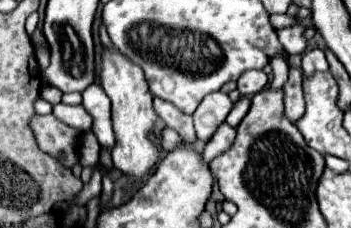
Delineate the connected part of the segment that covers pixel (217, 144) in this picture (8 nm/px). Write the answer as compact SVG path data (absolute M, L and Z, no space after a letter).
M222 123L218 127L216 135L212 137L212 141L205 145L204 150L201 152L203 161L210 164L216 156L230 148L230 145L234 143L234 137L236 137L236 129L230 127L228 123Z

